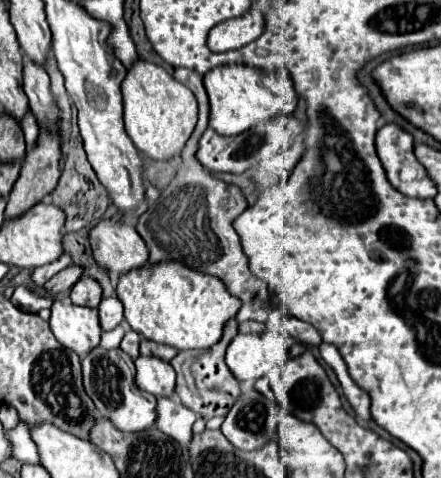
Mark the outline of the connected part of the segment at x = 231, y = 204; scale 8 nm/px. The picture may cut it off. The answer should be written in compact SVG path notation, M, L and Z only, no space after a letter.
M176 68L174 78L194 92L198 100L198 124L190 140L178 154L180 164L176 168L176 174L172 176L170 184L164 190L160 190L160 196L148 206L148 210L138 218L136 230L148 246L152 264L160 260L182 260L182 262L188 262L188 266L194 270L202 270L206 274L220 278L226 284L228 292L242 300L242 308L236 316L238 322L244 322L244 320L266 322L268 310L264 308L264 302L260 302L260 296L258 296L262 282L250 272L248 258L242 252L240 236L236 234L232 226L232 222L240 216L240 212L248 208L248 202L236 184L226 184L214 178L196 160L198 138L208 128L208 118L210 118L208 96L202 84L202 76L188 68Z

